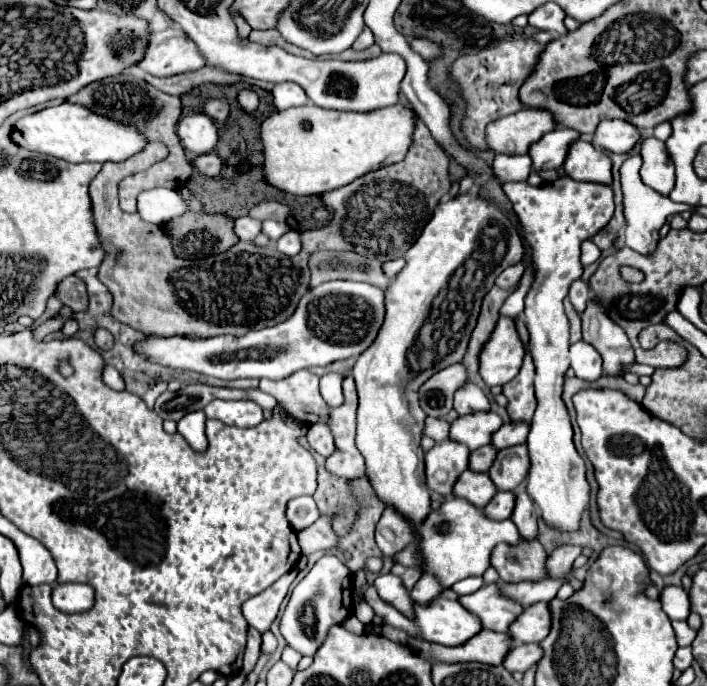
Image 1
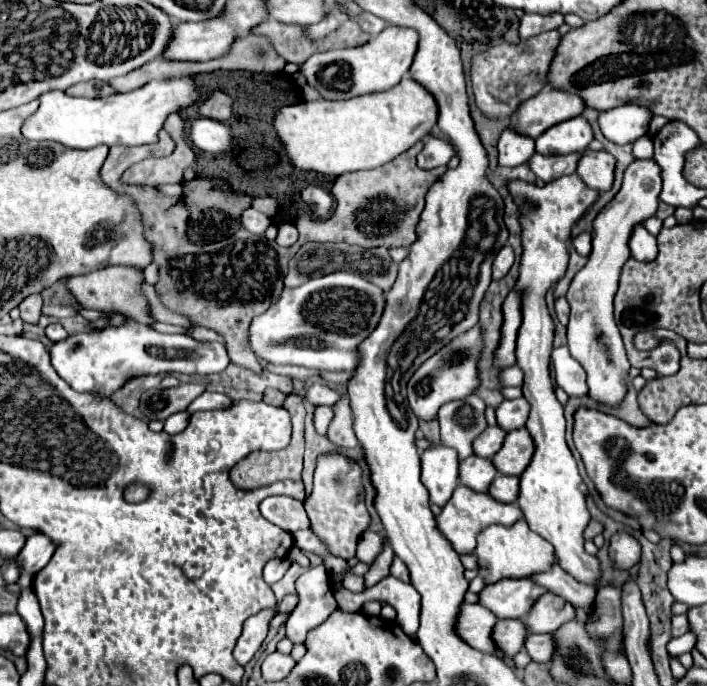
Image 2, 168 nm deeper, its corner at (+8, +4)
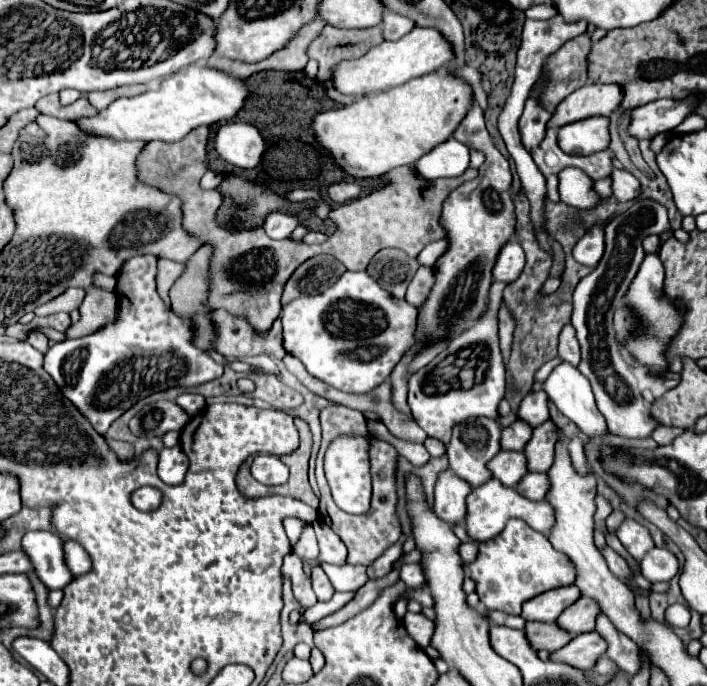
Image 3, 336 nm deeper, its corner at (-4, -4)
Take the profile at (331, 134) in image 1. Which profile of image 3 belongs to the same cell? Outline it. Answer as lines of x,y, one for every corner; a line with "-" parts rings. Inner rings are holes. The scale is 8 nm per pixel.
444,72
412,78
386,92
364,96
348,106
322,112
314,118
318,144
354,178
374,178
392,168
414,164
420,156
450,138
468,114
474,100
472,86

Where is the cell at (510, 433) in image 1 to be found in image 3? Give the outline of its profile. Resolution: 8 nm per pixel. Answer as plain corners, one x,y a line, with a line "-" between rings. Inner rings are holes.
544,390
528,392
528,394
522,398
522,404
520,404
520,408
518,408
518,418
526,420
530,426
544,424
544,422
550,418
546,392
544,392

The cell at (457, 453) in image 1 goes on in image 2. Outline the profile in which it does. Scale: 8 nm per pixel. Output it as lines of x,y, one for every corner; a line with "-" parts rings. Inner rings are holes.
444,444
424,450
422,484
430,492
430,502
444,506
458,486
458,452

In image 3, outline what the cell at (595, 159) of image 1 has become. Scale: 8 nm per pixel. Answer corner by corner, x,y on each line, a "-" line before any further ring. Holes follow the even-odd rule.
614,170
612,174
612,190
620,202
632,202
642,194
642,186
638,178
634,178
626,170

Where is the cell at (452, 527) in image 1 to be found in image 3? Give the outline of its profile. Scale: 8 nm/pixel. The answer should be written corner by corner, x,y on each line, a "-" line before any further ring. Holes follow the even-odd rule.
496,478
488,480
480,488
474,488
472,494
468,496
466,504
468,504
466,530
476,542
484,542
484,540
494,538
500,530
504,530
504,526
506,526
506,522
510,518
522,518
524,522
528,522
538,532
546,532
546,530
550,530
554,526
554,510
546,500
540,500
540,502
528,500
522,494
518,494
516,488
508,488

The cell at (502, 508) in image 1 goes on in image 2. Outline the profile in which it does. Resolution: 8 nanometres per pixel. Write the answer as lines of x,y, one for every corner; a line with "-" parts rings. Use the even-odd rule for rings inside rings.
496,476
490,484
490,490
488,494
498,500
498,502
504,502
504,504
512,504
516,502
518,498
518,482
520,478
518,476

